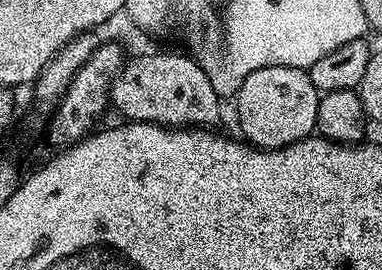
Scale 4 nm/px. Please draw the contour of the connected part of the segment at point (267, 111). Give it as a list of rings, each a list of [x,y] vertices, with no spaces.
[[[268,67],[255,69],[238,89],[237,123],[252,146],[267,151],[286,147],[300,139],[308,139],[317,130],[317,114],[321,95],[311,85],[306,68]]]

